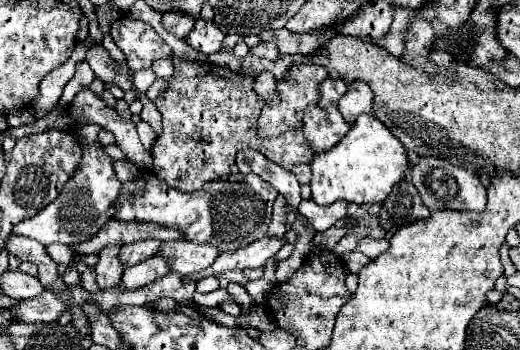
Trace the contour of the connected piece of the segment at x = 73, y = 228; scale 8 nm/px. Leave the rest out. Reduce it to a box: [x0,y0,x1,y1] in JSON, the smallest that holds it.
[16,140,120,246]

